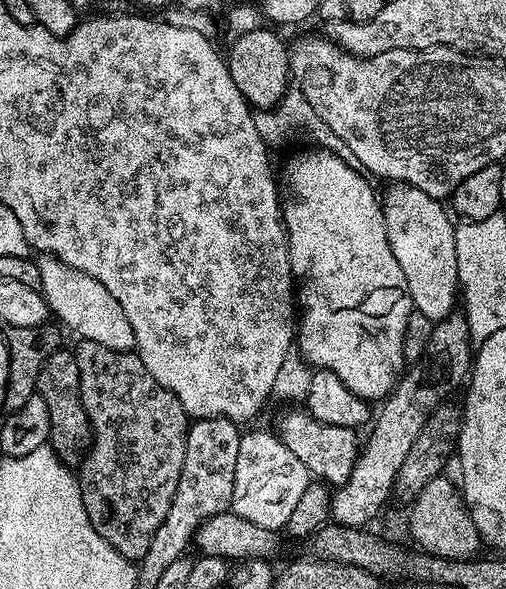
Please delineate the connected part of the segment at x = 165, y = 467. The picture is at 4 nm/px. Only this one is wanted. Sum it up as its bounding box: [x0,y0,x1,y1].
[75,340,191,562]

